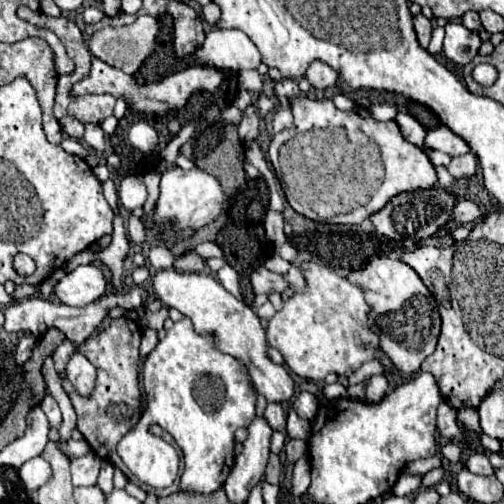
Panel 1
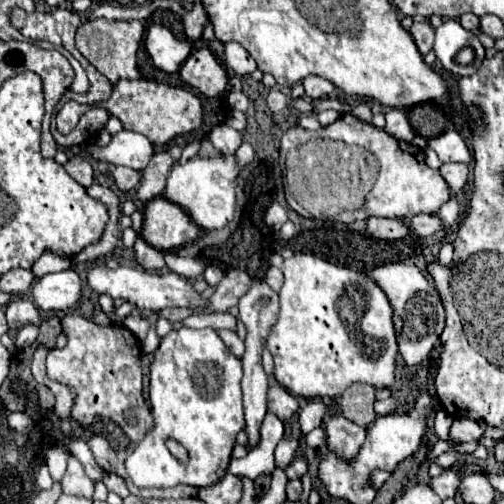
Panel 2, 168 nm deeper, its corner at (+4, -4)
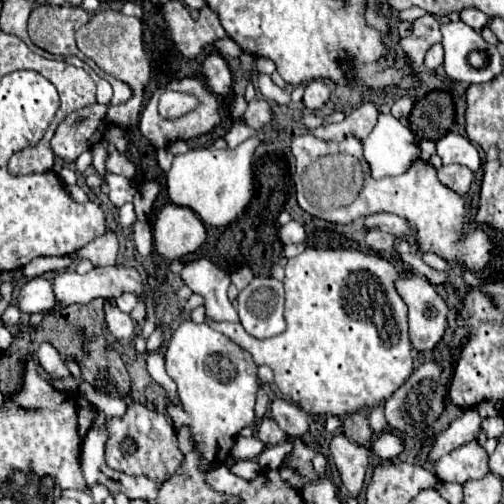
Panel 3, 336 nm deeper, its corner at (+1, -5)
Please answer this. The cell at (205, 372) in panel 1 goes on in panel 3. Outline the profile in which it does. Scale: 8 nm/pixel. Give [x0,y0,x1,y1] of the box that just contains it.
[166,319,260,471]

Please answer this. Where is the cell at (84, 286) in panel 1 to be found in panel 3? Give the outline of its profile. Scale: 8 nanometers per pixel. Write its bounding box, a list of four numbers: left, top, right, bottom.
[18,277,56,313]

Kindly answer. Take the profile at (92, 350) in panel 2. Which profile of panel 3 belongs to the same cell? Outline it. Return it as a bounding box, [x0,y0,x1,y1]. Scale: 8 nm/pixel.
[92,401,184,483]

